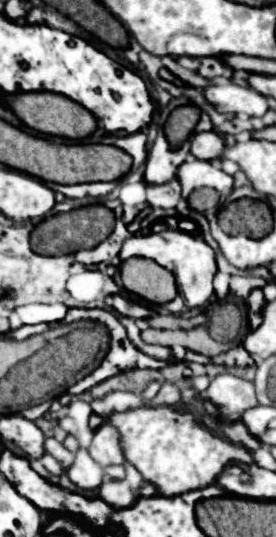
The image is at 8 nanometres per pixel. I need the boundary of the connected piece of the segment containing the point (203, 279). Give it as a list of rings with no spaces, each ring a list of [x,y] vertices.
[[[165,230],[159,234],[147,234],[147,236],[131,236],[125,240],[125,244],[119,252],[119,258],[127,260],[131,256],[151,258],[157,264],[161,264],[173,272],[173,276],[177,280],[178,294],[171,302],[163,306],[169,313],[179,314],[179,312],[185,312],[187,308],[197,308],[211,300],[217,264],[215,264],[213,248],[203,238],[191,236],[181,230]]]

